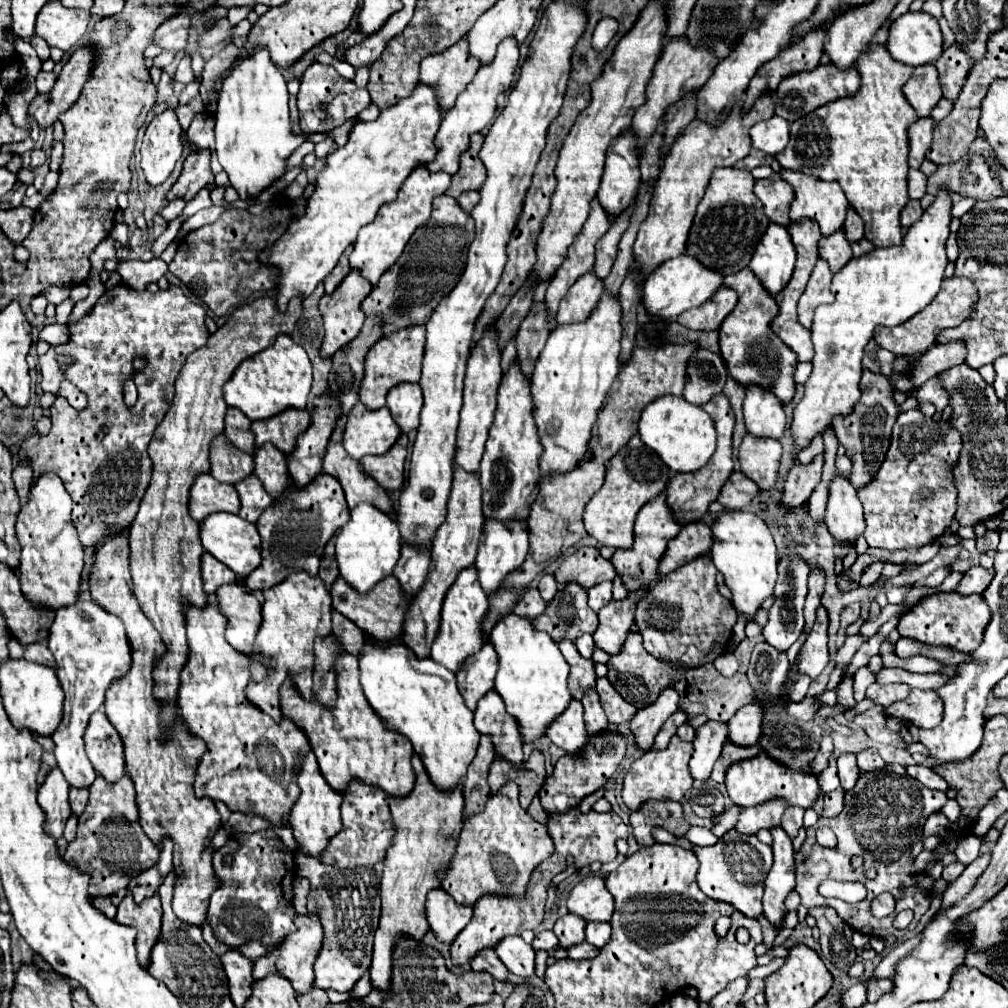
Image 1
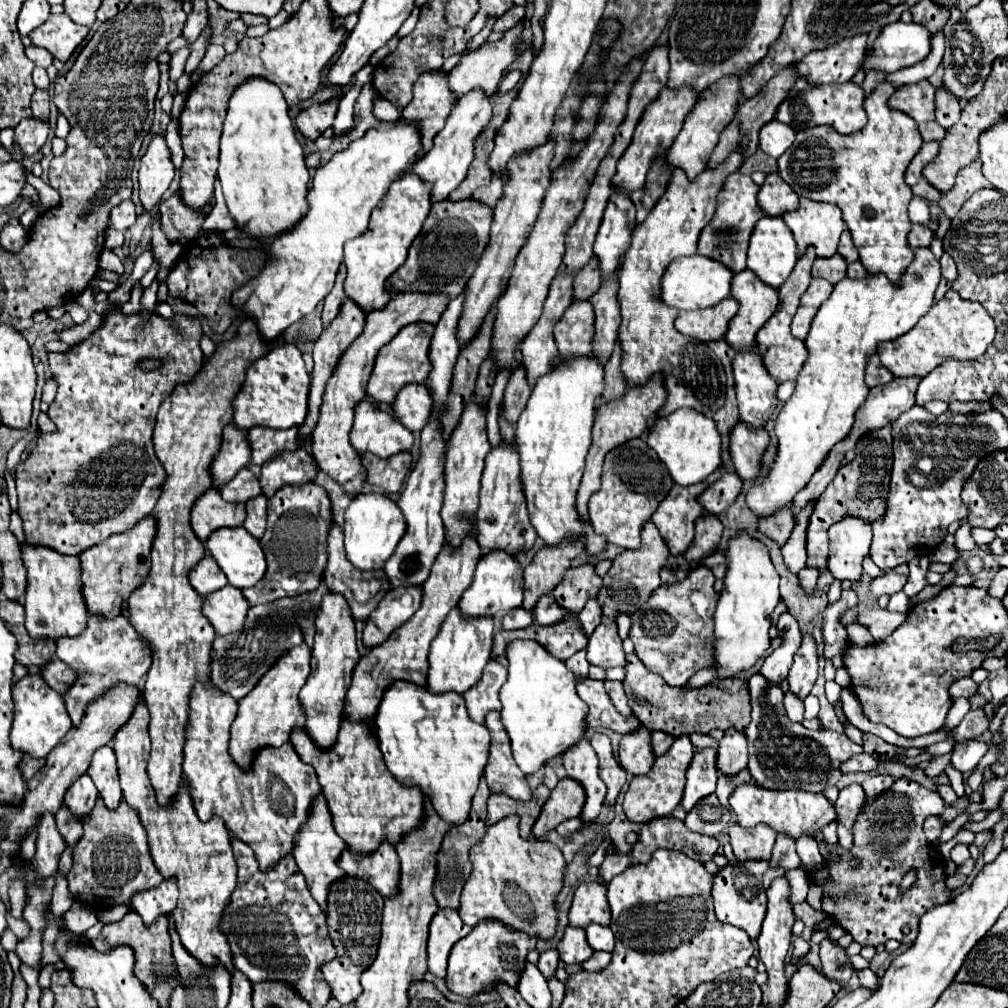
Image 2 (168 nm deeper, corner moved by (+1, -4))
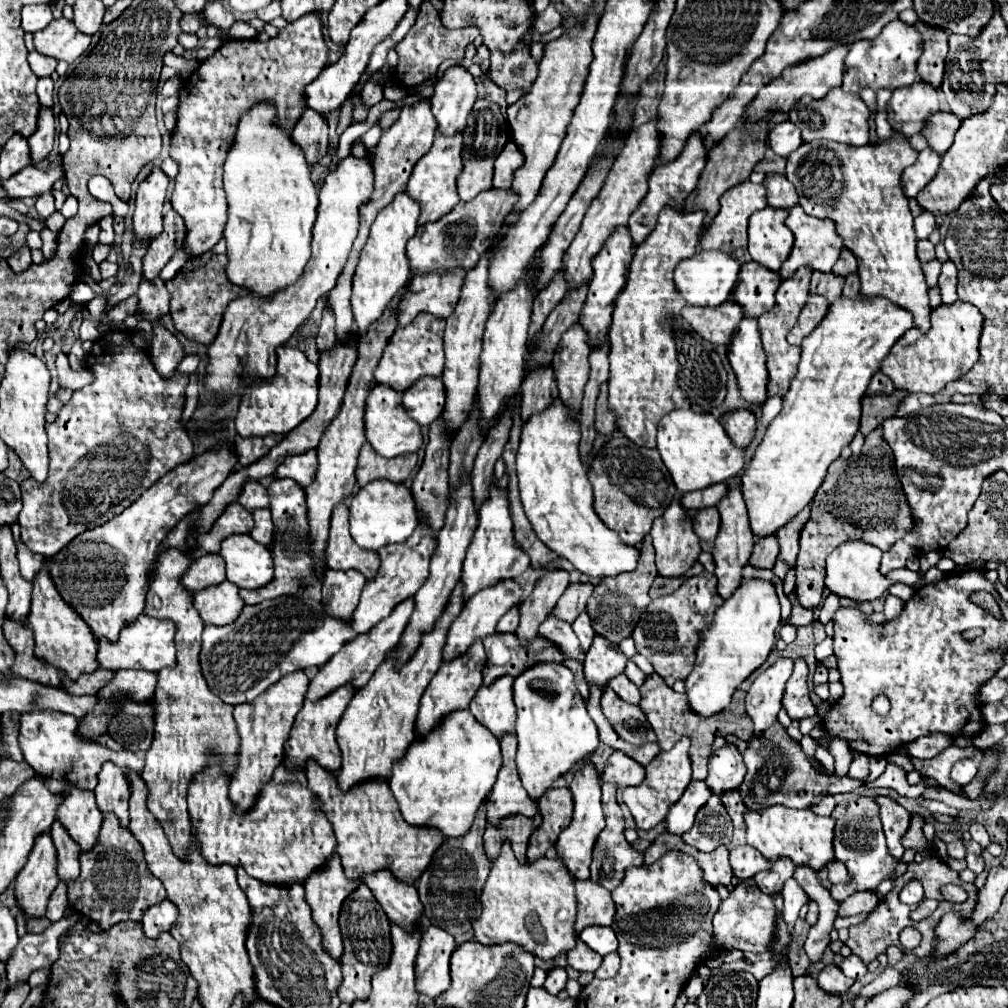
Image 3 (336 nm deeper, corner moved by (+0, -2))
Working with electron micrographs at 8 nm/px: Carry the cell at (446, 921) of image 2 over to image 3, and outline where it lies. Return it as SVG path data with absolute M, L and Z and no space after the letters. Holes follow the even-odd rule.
M436 925L424 933L416 957L416 985L420 993L438 997L450 987L450 955L454 947L454 937Z

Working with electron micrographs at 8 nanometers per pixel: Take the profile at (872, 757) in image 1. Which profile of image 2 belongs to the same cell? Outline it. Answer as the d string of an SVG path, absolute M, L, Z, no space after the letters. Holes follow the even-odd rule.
M873 773L863 781L863 789L867 793L867 799L877 799L877 795L889 791L889 787L893 787L893 777L891 775L879 775Z

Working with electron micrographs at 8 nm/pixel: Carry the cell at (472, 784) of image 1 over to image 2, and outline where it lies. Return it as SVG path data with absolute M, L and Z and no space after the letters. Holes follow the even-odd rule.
M481 779L479 789L473 797L473 807L471 807L471 815L463 825L453 825L451 831L445 835L441 851L437 853L437 879L433 885L433 897L437 899L437 907L439 909L453 909L459 911L461 905L461 891L465 885L465 879L469 879L473 865L469 863L469 851L475 843L481 843L483 835L485 835L485 817L487 817L487 799L489 799L489 787L485 783L485 779Z

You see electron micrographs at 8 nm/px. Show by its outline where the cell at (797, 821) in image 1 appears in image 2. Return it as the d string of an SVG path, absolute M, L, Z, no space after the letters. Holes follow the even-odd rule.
M783 833L777 835L777 841L775 841L775 847L773 847L771 865L777 865L777 867L781 867L785 871L799 867L799 855L795 851L795 841L789 839Z

